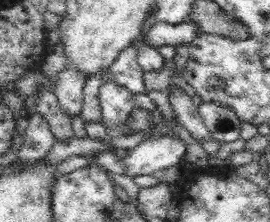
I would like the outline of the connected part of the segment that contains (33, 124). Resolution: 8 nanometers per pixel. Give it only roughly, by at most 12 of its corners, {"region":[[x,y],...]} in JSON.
{"region":[[37,112],[28,115],[18,162],[44,158],[57,141]]}

